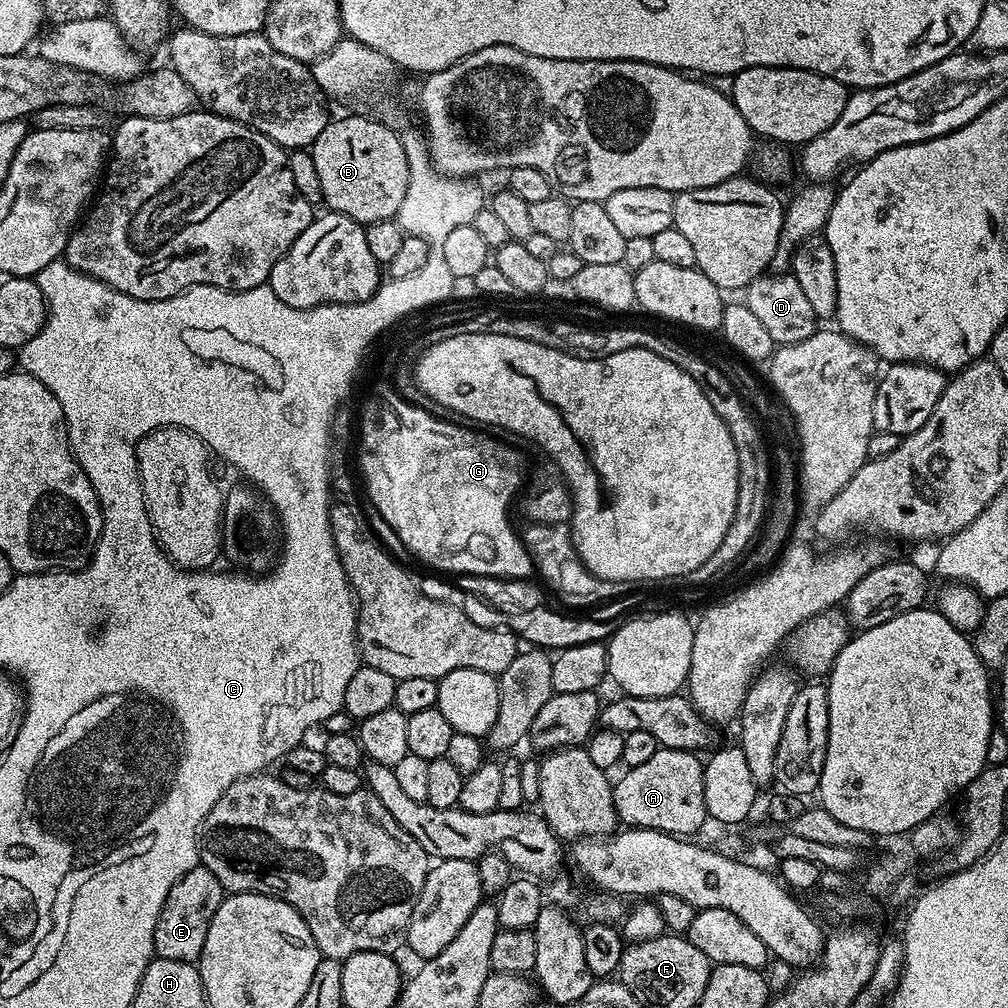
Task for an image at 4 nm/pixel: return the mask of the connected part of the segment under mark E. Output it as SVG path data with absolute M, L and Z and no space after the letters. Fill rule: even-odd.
M198 866L194 870L187 872L166 894L166 902L160 911L158 926L154 930L154 946L156 947L156 956L159 958L174 958L174 962L186 962L187 964L196 964L202 954L202 946L206 946L206 930L210 930L210 921L214 918L214 913L218 906L222 906L226 895L226 890L218 878L210 869Z

